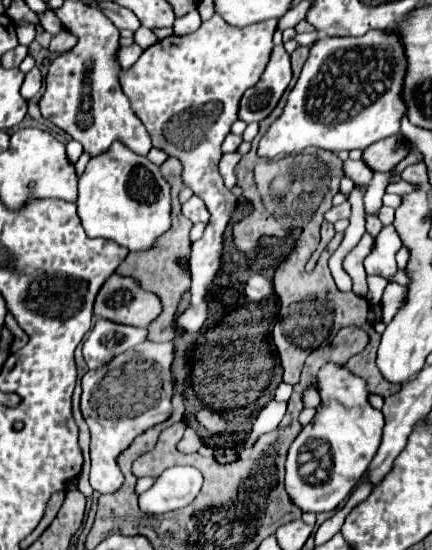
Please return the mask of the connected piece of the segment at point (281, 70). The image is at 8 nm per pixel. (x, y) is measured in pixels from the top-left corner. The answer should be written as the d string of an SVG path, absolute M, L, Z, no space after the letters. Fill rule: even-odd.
M275 46L261 80L253 88L249 88L241 98L239 120L261 122L263 118L267 118L271 110L277 106L285 88L289 86L289 80L291 80L289 54L283 50L283 46Z

